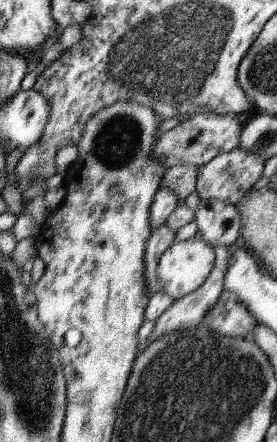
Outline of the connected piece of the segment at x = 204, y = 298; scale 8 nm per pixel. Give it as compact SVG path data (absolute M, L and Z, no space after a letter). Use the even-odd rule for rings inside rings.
M215 246L216 250L216 267L213 268L213 272L208 276L208 279L197 288L196 291L182 296L179 299L175 299L175 302L155 320L155 330L151 332L151 336L147 338L145 344L139 344L137 346L137 352L143 352L151 342L155 342L157 338L165 336L165 334L171 334L171 332L181 332L181 330L187 330L187 328L193 328L193 326L204 323L203 318L206 318L207 312L213 308L213 304L219 300L222 295L225 295L223 288L223 278L225 278L225 272L227 272L227 266L229 266L229 260L233 256L235 246L225 248L225 246Z

